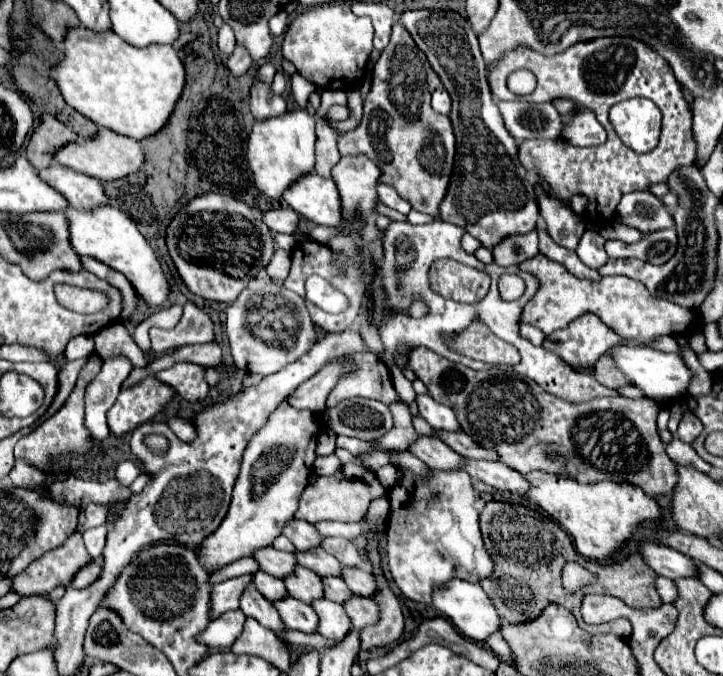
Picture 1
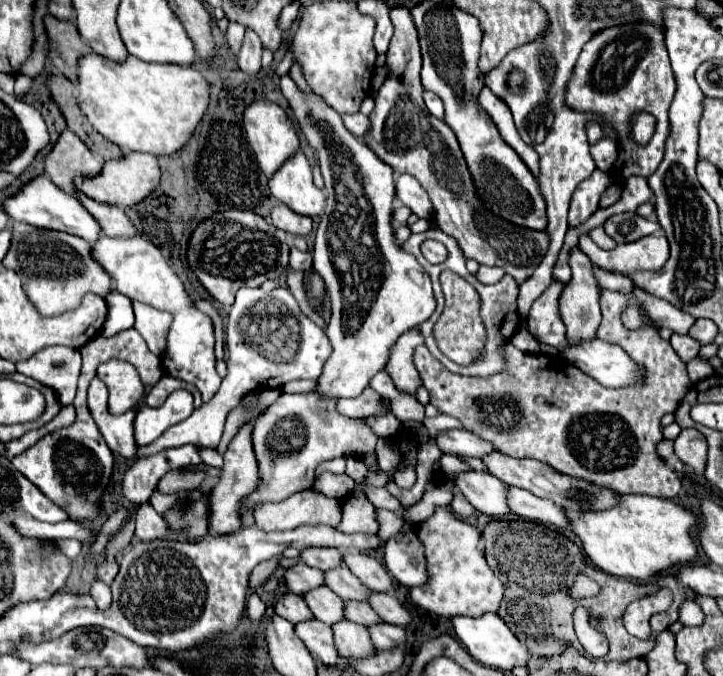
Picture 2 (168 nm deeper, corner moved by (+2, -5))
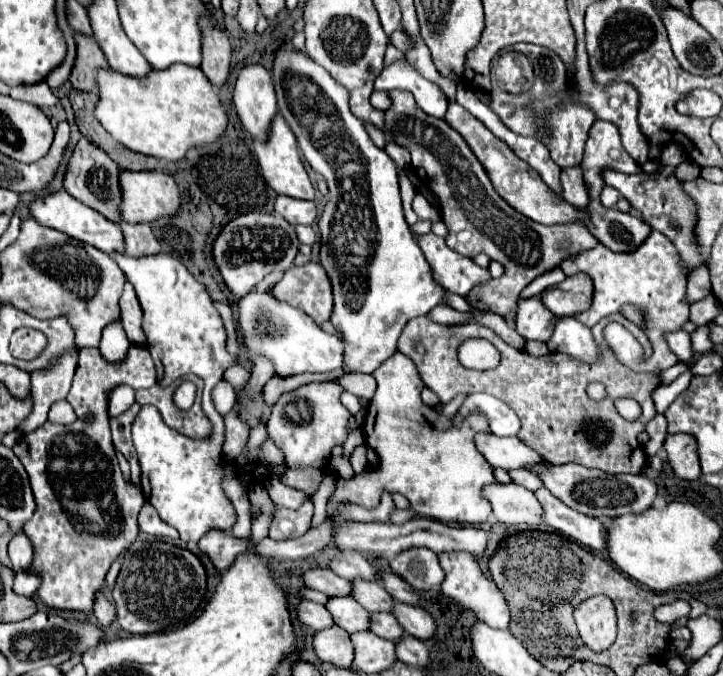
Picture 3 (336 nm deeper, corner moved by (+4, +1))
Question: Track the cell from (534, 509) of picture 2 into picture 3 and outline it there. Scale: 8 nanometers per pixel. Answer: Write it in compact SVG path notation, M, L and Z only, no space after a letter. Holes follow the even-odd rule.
M537 489L535 497L539 499L543 507L543 525L553 527L561 531L563 535L575 539L577 543L589 547L589 549L605 549L603 543L603 523L595 517L583 515L567 505L563 505L559 499L555 499L547 489Z

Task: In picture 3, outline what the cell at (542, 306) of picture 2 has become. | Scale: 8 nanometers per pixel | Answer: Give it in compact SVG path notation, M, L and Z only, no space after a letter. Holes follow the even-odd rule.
M529 297L529 299L519 301L515 329L525 339L533 339L533 341L551 339L555 325L557 325L555 321L559 319L551 315L551 311L547 311L541 297Z

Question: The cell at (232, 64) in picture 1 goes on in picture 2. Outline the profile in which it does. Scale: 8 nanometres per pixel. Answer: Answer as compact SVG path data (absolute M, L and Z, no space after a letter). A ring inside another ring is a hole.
M229 23L229 27L227 27L227 41L229 41L229 49L233 53L239 53L241 41L243 41L243 33L245 33L245 27L241 27L237 23Z

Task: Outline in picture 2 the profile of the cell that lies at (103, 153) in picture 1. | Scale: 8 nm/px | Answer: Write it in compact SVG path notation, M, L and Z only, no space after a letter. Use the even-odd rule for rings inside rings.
M127 151L121 161L107 161L103 165L103 171L97 177L79 177L77 187L91 199L107 205L119 205L121 209L129 209L145 201L161 183L161 169L155 155L149 153L133 153Z

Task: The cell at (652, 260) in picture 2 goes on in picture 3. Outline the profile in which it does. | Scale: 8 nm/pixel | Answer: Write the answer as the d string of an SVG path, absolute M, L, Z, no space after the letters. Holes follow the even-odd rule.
M653 229L651 235L645 239L645 243L641 243L635 251L629 251L629 253L615 253L609 247L599 243L593 249L579 251L575 255L565 257L559 267L565 271L565 275L575 275L583 271L595 283L591 309L577 315L577 319L587 327L593 327L599 319L611 313L617 313L623 303L635 303L645 309L647 313L645 333L653 343L653 355L641 361L641 371L637 372L664 371L677 363L677 357L669 351L663 339L663 333L681 329L681 325L689 317L689 305L683 301L687 277L673 243L663 233Z

